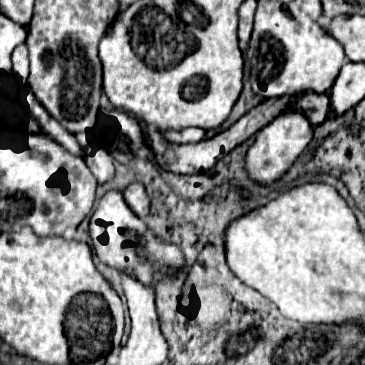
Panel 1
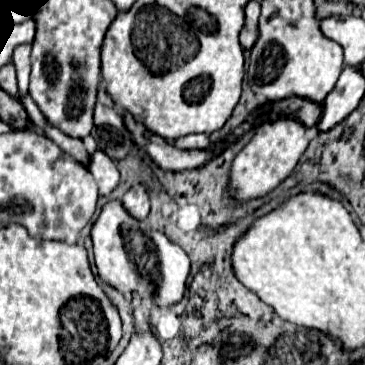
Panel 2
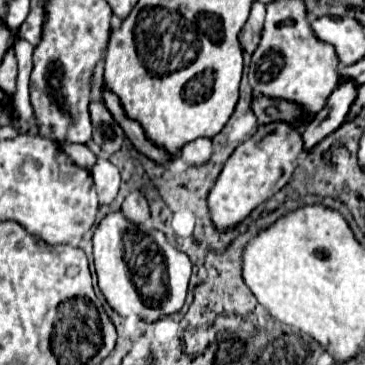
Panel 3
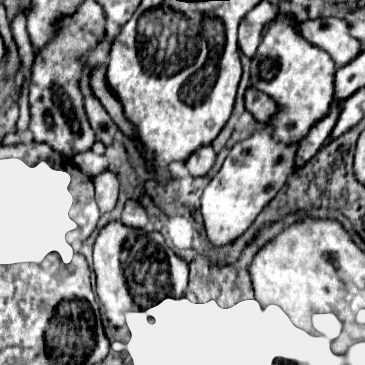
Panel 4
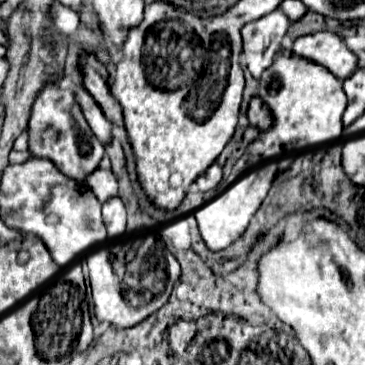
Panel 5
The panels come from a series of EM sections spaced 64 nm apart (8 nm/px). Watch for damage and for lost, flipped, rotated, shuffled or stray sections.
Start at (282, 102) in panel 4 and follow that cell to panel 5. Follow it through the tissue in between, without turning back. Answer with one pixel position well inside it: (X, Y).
(307, 103)

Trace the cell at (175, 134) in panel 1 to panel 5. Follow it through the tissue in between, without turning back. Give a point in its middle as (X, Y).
(207, 182)

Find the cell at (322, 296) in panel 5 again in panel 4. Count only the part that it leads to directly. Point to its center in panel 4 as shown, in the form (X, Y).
(313, 278)

